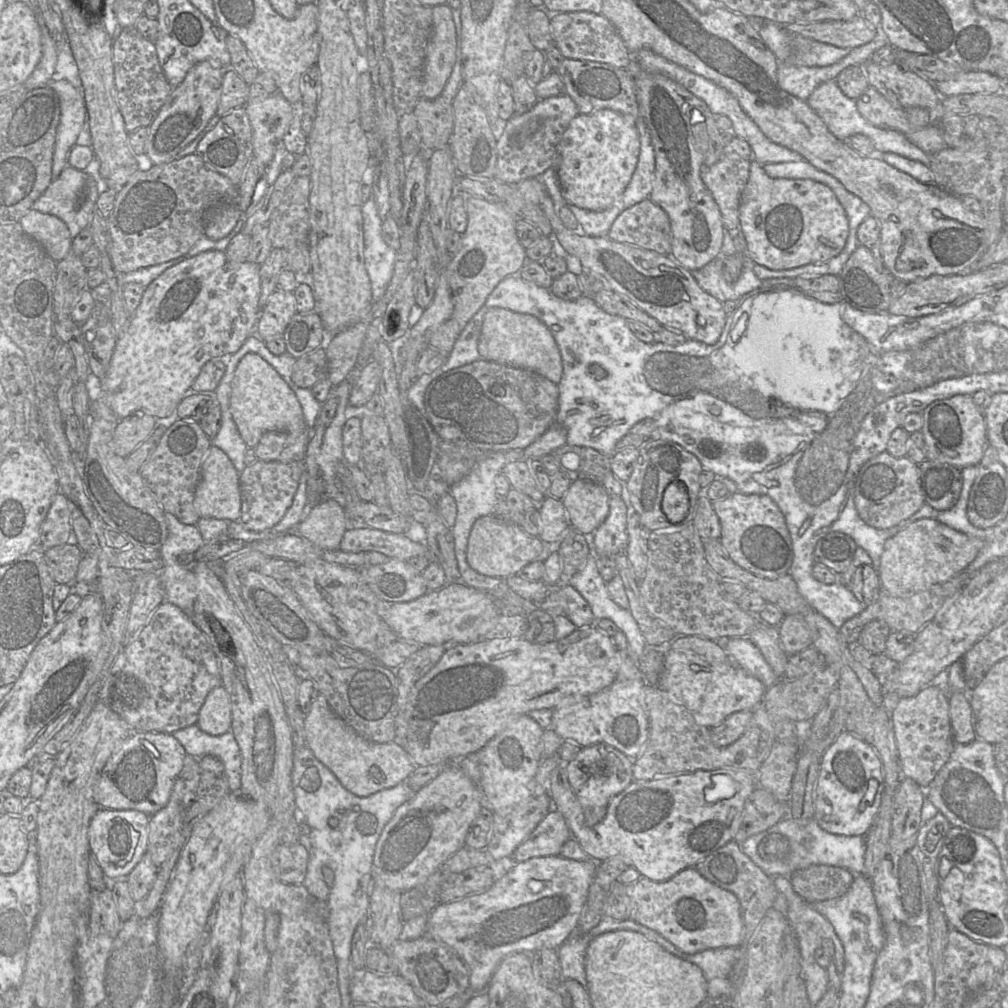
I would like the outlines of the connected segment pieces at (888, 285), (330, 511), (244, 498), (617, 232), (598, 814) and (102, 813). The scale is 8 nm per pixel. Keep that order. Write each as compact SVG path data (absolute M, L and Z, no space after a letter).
M879 243L859 246L838 275L842 302L867 313L888 312L890 305L904 292L907 284L896 278L884 265Z
M324 499L297 526L297 533L319 549L336 551L350 528L344 508L335 500Z
M258 460L254 464L246 466L239 473L241 497L239 522L244 528L254 532L262 532L275 526L291 506L304 470L303 460L290 463Z
M650 199L642 200L620 213L607 237L662 255L671 253L672 232L667 213Z
M604 743L581 747L575 758L565 763L565 769L569 784L583 808L588 826L600 822L606 814L610 799L634 781L633 760Z
M99 808L92 817L88 827L91 855L94 855L109 881L127 879L147 852L149 817L138 810L107 808Z

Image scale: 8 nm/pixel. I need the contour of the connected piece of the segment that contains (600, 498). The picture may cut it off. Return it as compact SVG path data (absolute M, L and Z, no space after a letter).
M572 481L561 499L569 526L582 534L593 534L609 513L609 494L591 481Z

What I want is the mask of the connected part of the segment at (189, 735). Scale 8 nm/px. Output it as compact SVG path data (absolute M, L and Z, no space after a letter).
M196 724L171 733L183 746L186 753L195 758L211 755L224 765L232 793L240 792L242 754L233 732L213 736L203 732Z

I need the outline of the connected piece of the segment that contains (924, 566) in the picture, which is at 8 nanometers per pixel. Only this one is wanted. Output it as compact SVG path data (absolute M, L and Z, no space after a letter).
M934 519L910 523L884 544L878 574L882 590L894 597L908 597L944 583L963 572L976 558L984 542Z

